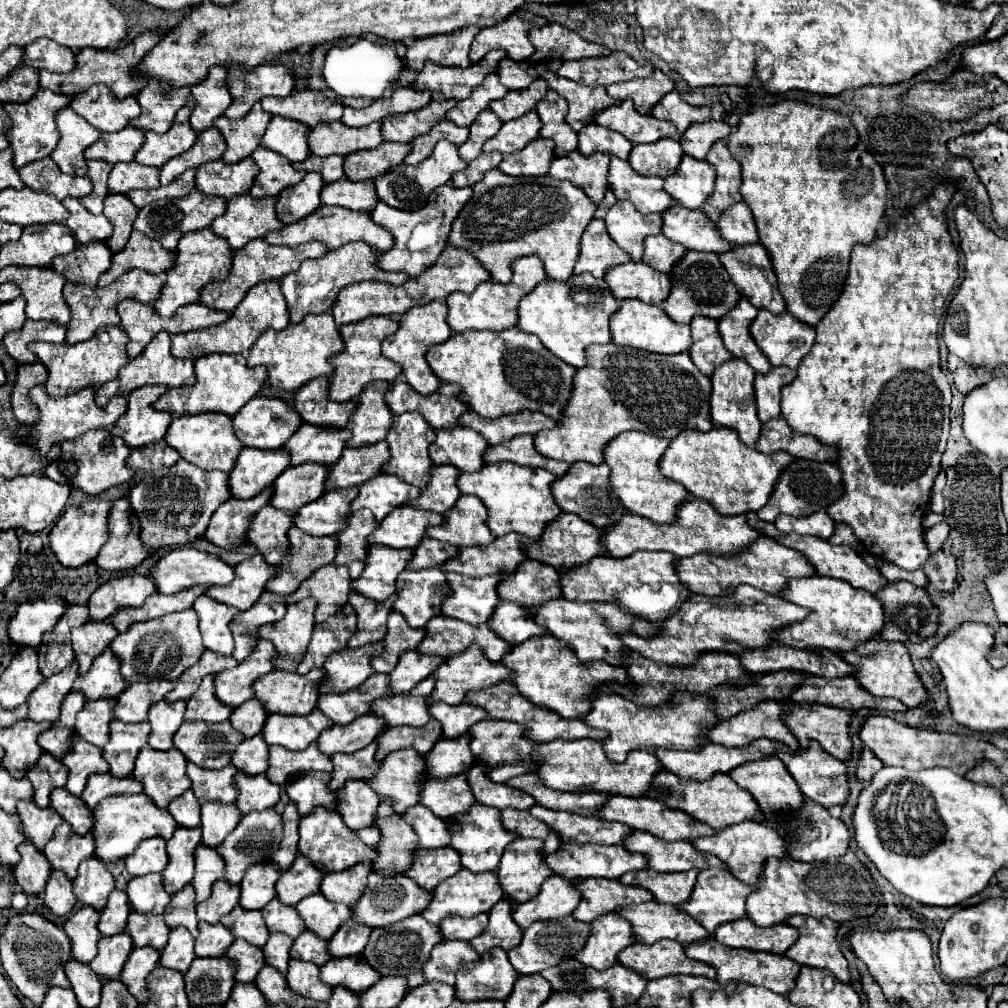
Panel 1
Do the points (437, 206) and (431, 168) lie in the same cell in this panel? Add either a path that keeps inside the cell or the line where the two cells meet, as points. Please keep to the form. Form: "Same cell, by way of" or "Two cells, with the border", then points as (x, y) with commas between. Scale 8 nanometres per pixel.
Two cells, with the border (380, 201), (393, 208), (398, 208), (400, 211), (420, 210), (427, 205), (429, 196), (435, 191), (435, 188), (450, 183)

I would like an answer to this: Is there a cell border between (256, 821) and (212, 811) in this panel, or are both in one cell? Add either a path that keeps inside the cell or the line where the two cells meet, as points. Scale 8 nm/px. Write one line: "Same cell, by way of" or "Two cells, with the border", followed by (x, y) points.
Two cells, with the border (217, 849), (217, 846), (220, 846), (223, 840), (237, 828), (244, 815)

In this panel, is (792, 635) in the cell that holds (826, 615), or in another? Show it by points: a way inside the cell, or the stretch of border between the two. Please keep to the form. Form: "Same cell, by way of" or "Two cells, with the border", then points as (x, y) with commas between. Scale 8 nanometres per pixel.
Same cell, by way of (810, 627)

